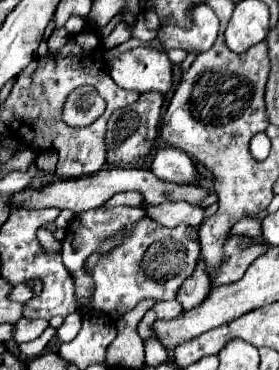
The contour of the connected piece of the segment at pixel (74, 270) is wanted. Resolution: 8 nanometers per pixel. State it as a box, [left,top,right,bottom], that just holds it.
[61,206,145,313]

